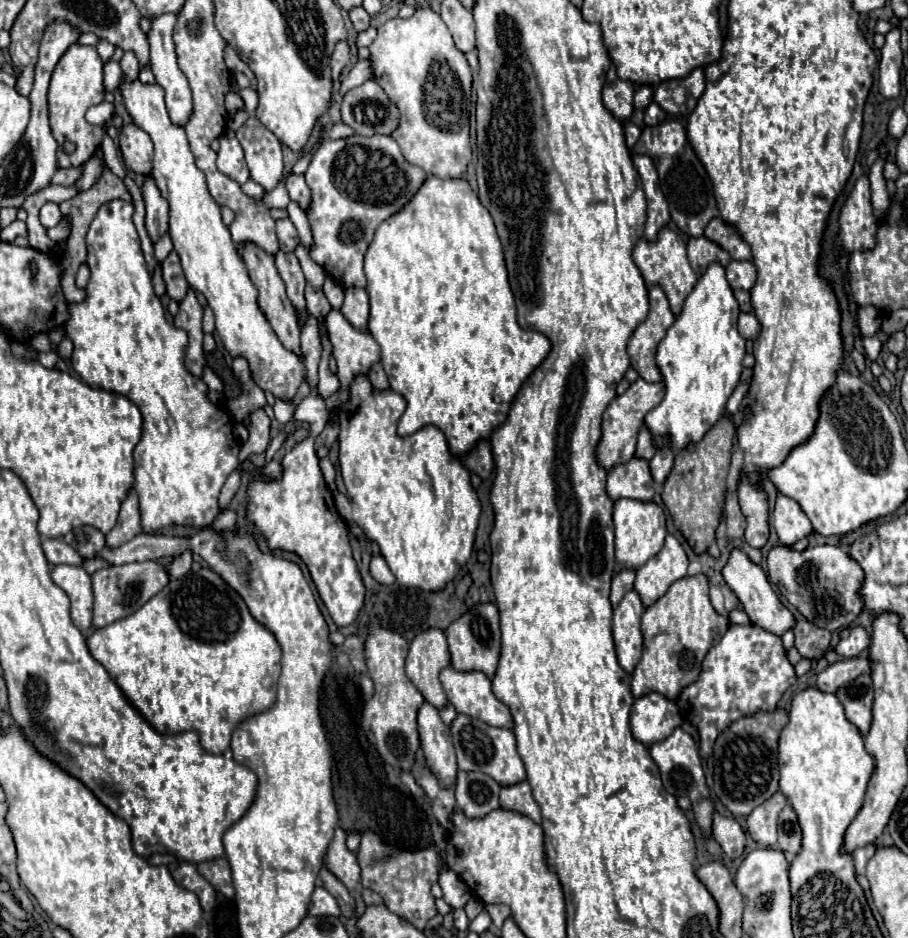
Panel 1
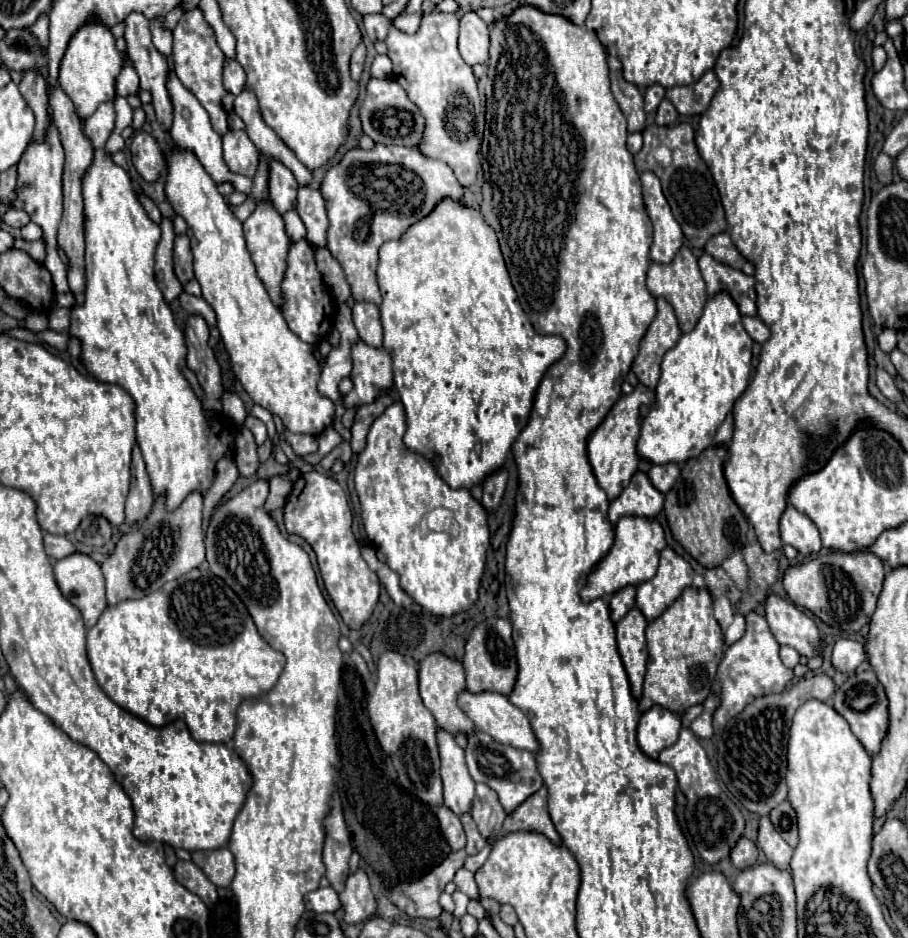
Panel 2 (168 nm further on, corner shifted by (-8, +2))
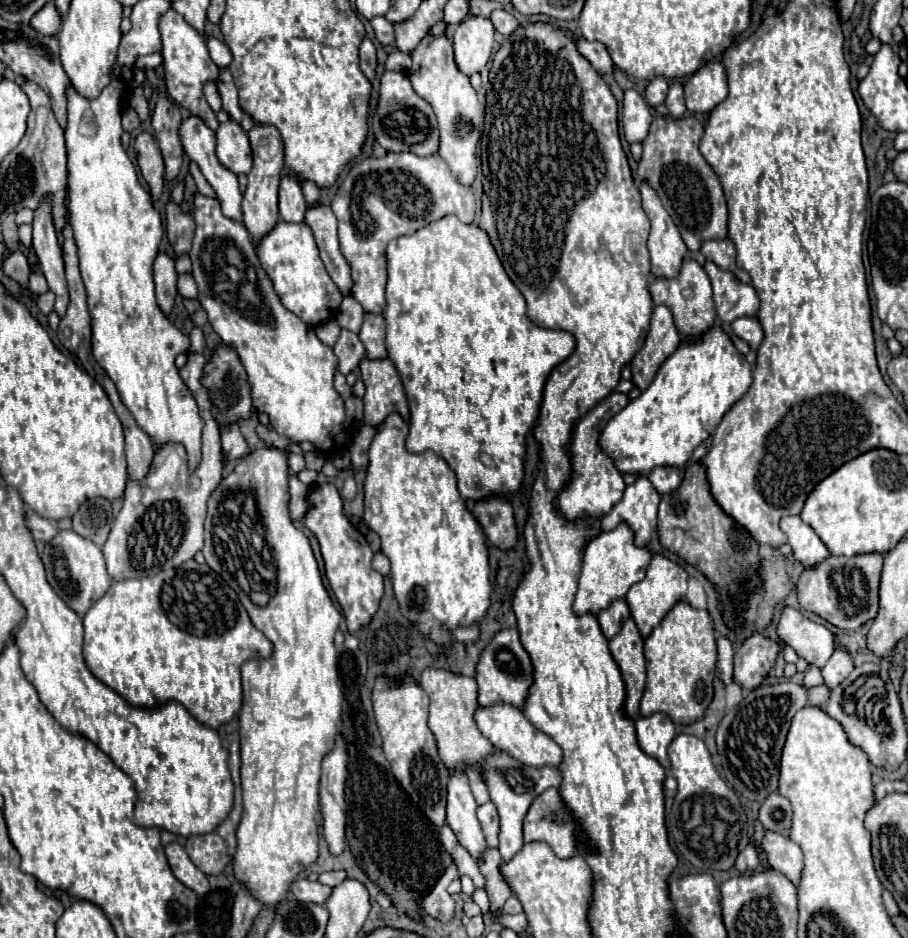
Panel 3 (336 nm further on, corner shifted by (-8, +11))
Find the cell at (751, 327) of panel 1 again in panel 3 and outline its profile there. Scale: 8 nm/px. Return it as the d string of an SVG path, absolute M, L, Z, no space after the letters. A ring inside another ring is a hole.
M738 318L732 322L732 332L742 338L744 342L750 344L752 350L758 350L762 338L764 338L764 332L762 332L762 326L756 318Z

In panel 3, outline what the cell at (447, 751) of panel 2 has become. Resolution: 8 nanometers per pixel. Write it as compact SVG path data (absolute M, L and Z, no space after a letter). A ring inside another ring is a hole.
M450 776L448 782L448 826L456 834L458 842L470 852L470 856L482 864L486 840L476 818L476 802L470 792L466 776Z

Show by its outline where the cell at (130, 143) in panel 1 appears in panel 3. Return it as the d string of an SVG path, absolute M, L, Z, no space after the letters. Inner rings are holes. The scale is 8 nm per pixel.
M142 132L136 138L134 146L136 146L136 152L138 152L136 160L138 160L138 166L140 166L140 174L150 188L152 202L156 202L162 194L162 188L164 188L164 160L162 160L162 154L160 154L160 148L148 132Z

